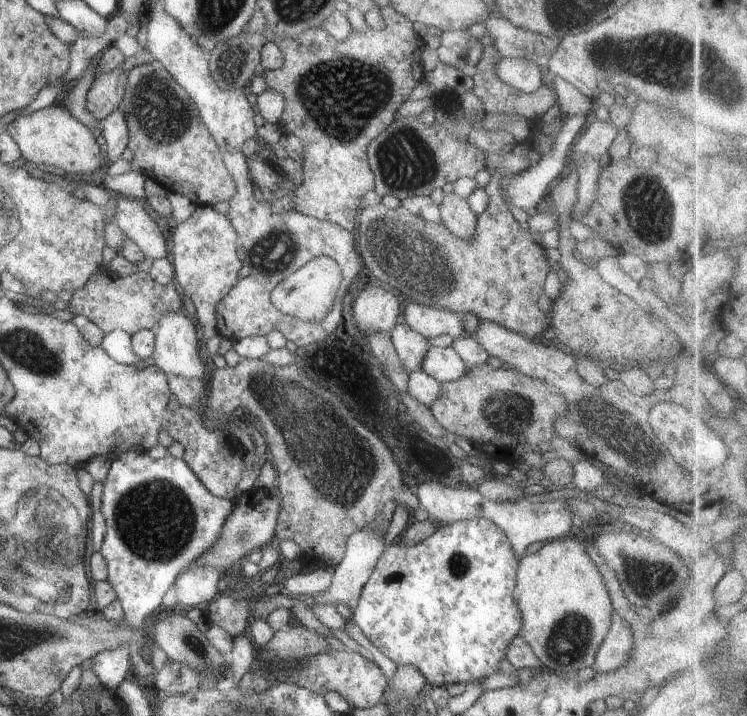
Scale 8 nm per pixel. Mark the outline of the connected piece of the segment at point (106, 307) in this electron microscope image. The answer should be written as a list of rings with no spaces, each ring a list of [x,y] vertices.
[[[106,269],[94,274],[83,287],[73,290],[72,299],[60,306],[72,314],[89,318],[104,333],[120,329],[129,335],[142,329],[154,331],[166,312],[185,312],[181,295],[172,283],[161,285],[146,271],[119,277]]]

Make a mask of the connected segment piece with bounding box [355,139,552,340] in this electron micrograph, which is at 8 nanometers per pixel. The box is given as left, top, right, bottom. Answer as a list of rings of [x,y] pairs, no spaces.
[[[533,139],[525,142],[514,143],[512,152],[506,152],[504,150],[499,153],[485,153],[485,169],[490,173],[491,180],[484,187],[484,190],[488,192],[490,202],[488,203],[486,210],[484,210],[482,214],[477,215],[476,232],[470,240],[462,240],[462,238],[458,238],[458,236],[452,234],[446,226],[436,224],[436,222],[433,221],[426,221],[424,218],[416,216],[416,214],[412,214],[410,210],[402,206],[391,209],[380,203],[376,206],[361,209],[358,218],[356,218],[357,230],[355,233],[358,242],[358,254],[360,254],[360,258],[363,259],[366,268],[370,270],[370,278],[375,282],[382,283],[391,289],[395,289],[397,292],[400,292],[400,294],[404,294],[404,296],[408,296],[408,298],[410,298],[410,300],[414,300],[416,304],[423,304],[424,306],[438,308],[438,310],[448,310],[448,312],[454,312],[454,314],[456,314],[456,312],[460,312],[460,314],[471,313],[478,317],[480,321],[488,321],[493,322],[494,324],[499,324],[500,326],[510,330],[510,332],[522,334],[522,336],[525,336],[528,340],[534,340],[538,335],[540,336],[546,330],[550,330],[550,318],[545,314],[545,312],[540,310],[540,306],[538,306],[538,296],[545,293],[545,280],[548,276],[548,272],[552,269],[550,266],[551,264],[546,258],[545,248],[535,242],[532,238],[531,232],[527,228],[523,228],[514,218],[514,215],[512,215],[508,204],[506,204],[504,190],[502,190],[502,186],[500,184],[500,182],[502,182],[502,178],[508,178],[508,176],[518,174],[521,169],[532,166],[532,164],[534,164],[537,160],[540,160],[540,157],[541,154],[538,152]]]

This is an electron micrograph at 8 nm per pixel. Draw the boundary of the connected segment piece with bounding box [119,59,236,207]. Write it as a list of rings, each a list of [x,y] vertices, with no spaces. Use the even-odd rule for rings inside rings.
[[[152,59],[127,73],[127,86],[119,107],[125,112],[128,127],[127,147],[134,154],[132,168],[197,205],[212,207],[236,194],[236,183],[224,164],[221,148],[202,122],[188,92],[161,62]]]

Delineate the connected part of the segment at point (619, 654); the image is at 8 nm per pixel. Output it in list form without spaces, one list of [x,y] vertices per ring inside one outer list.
[[[616,610],[612,612],[612,622],[606,638],[596,651],[596,662],[591,666],[597,673],[608,673],[622,667],[632,650],[633,632],[628,622]]]

